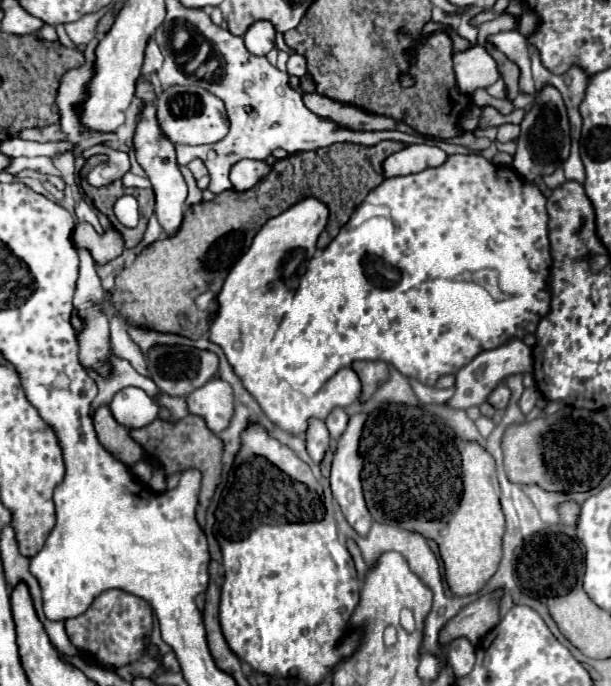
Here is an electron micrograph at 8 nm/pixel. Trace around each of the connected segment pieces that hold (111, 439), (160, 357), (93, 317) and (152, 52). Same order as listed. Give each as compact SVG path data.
M101 405L95 411L93 425L95 425L95 433L97 433L99 443L123 465L131 467L137 461L145 459L143 447L139 443L131 441L129 431L113 419L113 415L109 411L109 405Z
M153 345L145 361L147 361L149 377L165 395L171 397L185 397L187 393L193 393L195 389L203 387L209 379L213 379L219 365L215 353L197 347L187 347L187 345Z
M77 249L79 255L79 279L77 279L77 289L73 297L73 307L77 311L77 317L81 319L81 331L77 335L79 341L79 361L85 369L95 367L101 375L107 375L107 357L111 355L111 345L109 345L109 317L105 311L105 289L101 287L101 279L95 271L93 257L87 249Z
M151 39L151 41L147 43L147 49L145 49L145 63L143 63L141 73L143 73L143 75L155 73L155 71L161 69L161 65L163 65L163 55L161 55L159 47L155 45L155 39Z

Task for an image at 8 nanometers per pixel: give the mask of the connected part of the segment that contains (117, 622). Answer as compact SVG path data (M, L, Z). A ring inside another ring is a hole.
M109 589L103 591L83 615L67 619L67 635L81 653L89 653L99 663L119 669L143 657L151 635L151 607L135 595Z

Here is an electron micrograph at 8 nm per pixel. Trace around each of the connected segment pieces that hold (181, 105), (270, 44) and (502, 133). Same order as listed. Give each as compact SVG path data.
M169 87L163 89L157 97L157 123L163 135L173 141L175 145L203 145L203 143L217 143L229 131L229 119L225 111L225 103L201 87Z
M257 21L243 35L243 39L245 39L245 47L253 55L267 55L275 47L275 29L269 21Z
M503 123L503 125L499 125L497 129L499 129L497 141L515 141L515 137L519 137L519 125Z

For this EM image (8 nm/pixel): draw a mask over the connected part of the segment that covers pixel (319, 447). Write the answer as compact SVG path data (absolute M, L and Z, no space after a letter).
M315 419L315 421L311 421L305 435L307 435L307 451L309 451L311 459L319 465L329 449L329 431L323 421Z

